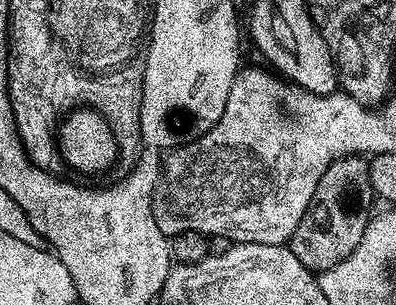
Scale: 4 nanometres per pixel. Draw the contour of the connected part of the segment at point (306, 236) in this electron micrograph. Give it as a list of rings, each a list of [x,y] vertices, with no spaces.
[[[347,156],[344,158],[335,158],[328,165],[326,172],[322,172],[322,180],[318,180],[318,188],[314,196],[308,201],[306,212],[298,224],[298,228],[292,234],[290,239],[290,249],[298,260],[307,270],[319,272],[329,270],[335,266],[341,265],[358,248],[358,244],[364,235],[364,229],[368,227],[370,211],[367,206],[374,201],[372,195],[372,185],[368,179],[368,162],[360,156]]]

